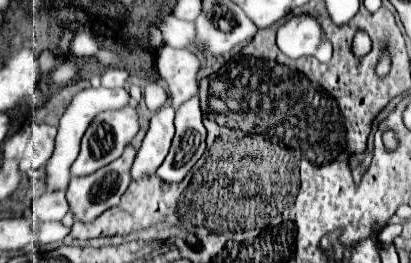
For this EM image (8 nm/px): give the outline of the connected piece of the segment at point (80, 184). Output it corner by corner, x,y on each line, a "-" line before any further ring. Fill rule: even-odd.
129,144
129,146
125,146
123,154
117,160
113,160
111,164
107,164
105,168
99,168
97,172
93,172
89,176
83,176
83,178
71,178
69,188
67,188
67,196
69,196
71,212
75,214
77,220
89,222
89,220
97,218
99,214
103,214
105,210
119,204
121,196
125,194
125,190
131,182
131,166
135,162
135,154
137,154
137,150
-
113,174
117,174
117,176
113,176

